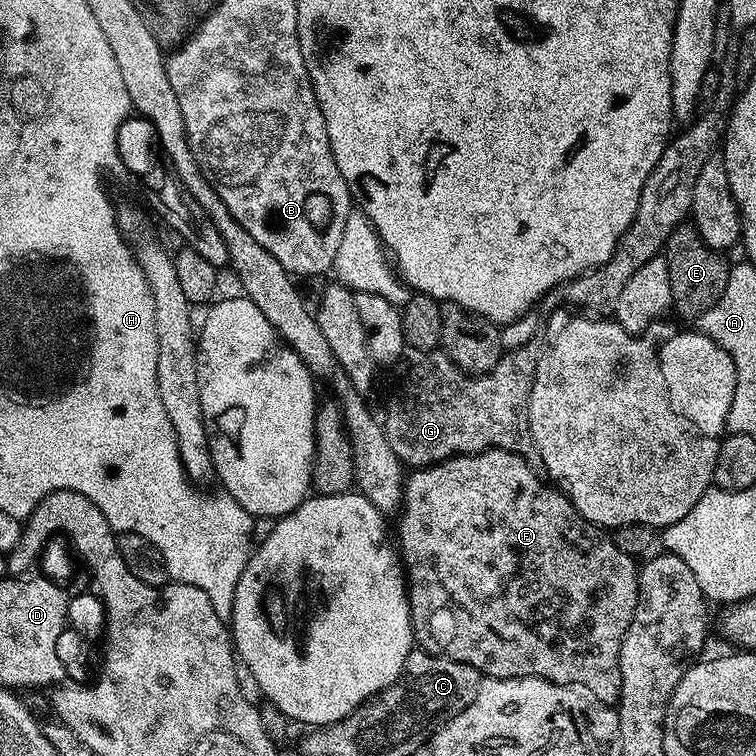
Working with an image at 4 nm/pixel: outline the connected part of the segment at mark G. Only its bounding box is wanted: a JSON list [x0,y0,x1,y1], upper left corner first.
[382,346,545,476]

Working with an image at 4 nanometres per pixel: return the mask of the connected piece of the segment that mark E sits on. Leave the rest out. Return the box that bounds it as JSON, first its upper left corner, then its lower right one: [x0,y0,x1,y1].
[662,222,729,321]

